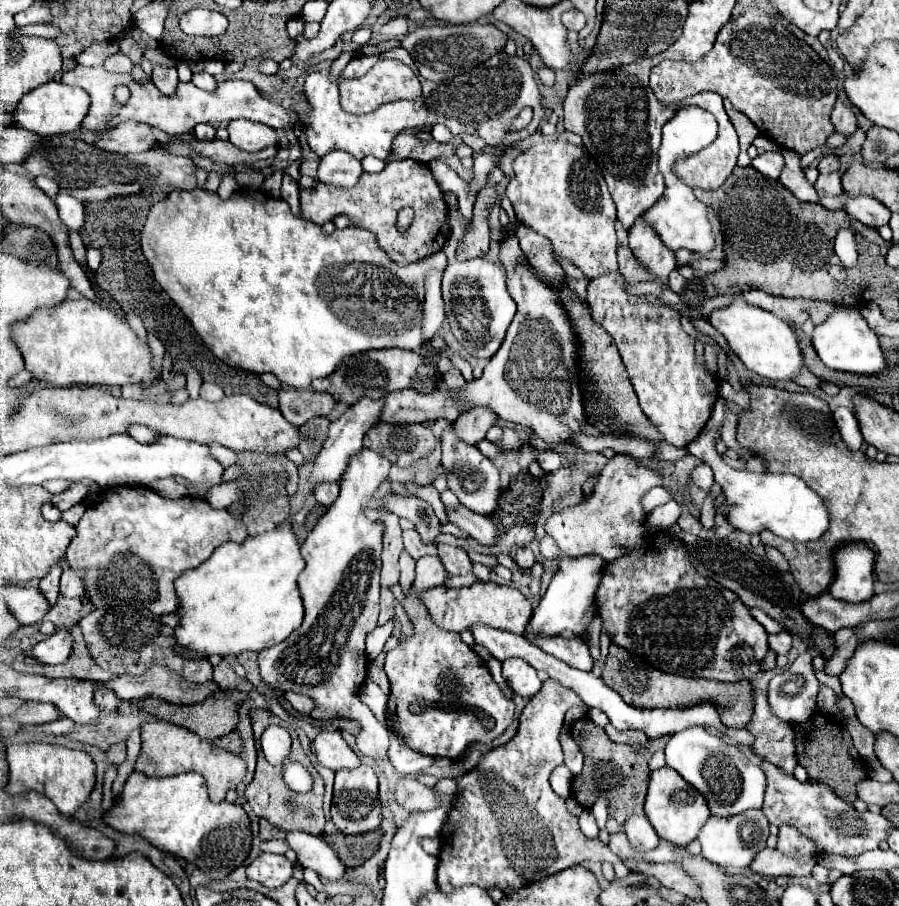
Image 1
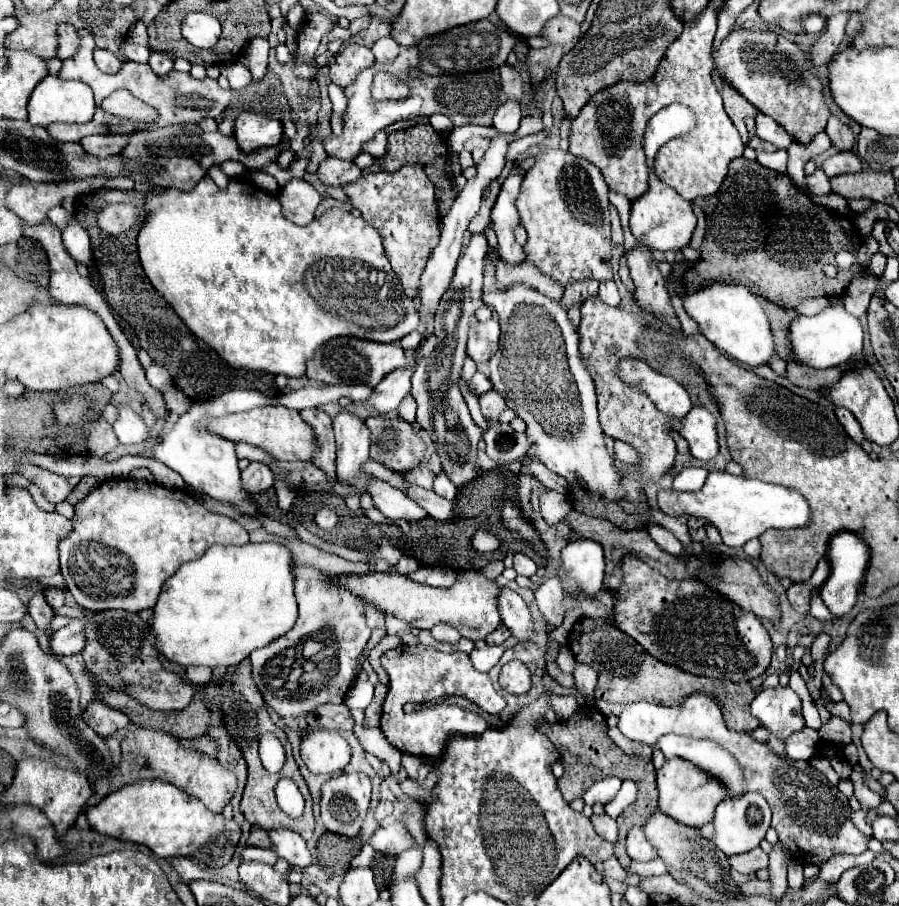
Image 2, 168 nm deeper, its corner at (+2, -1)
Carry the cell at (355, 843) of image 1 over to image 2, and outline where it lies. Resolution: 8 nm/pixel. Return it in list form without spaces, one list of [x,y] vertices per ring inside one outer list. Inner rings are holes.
[[[324,832],[316,844],[318,862],[330,874],[344,874],[350,860],[360,852],[360,838],[344,838],[340,834]]]

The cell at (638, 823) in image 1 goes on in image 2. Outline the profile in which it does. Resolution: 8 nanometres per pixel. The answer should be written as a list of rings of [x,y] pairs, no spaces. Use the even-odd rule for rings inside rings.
[[[634,826],[628,832],[626,852],[632,860],[638,860],[638,862],[650,862],[650,860],[656,858],[656,850],[652,848],[652,844],[648,844],[648,840],[644,836],[644,830],[640,826]]]

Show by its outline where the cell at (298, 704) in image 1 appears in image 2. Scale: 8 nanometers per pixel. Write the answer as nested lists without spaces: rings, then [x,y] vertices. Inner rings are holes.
[[[322,704],[308,714],[310,728],[328,728],[328,730],[352,730],[354,718],[346,704]]]

